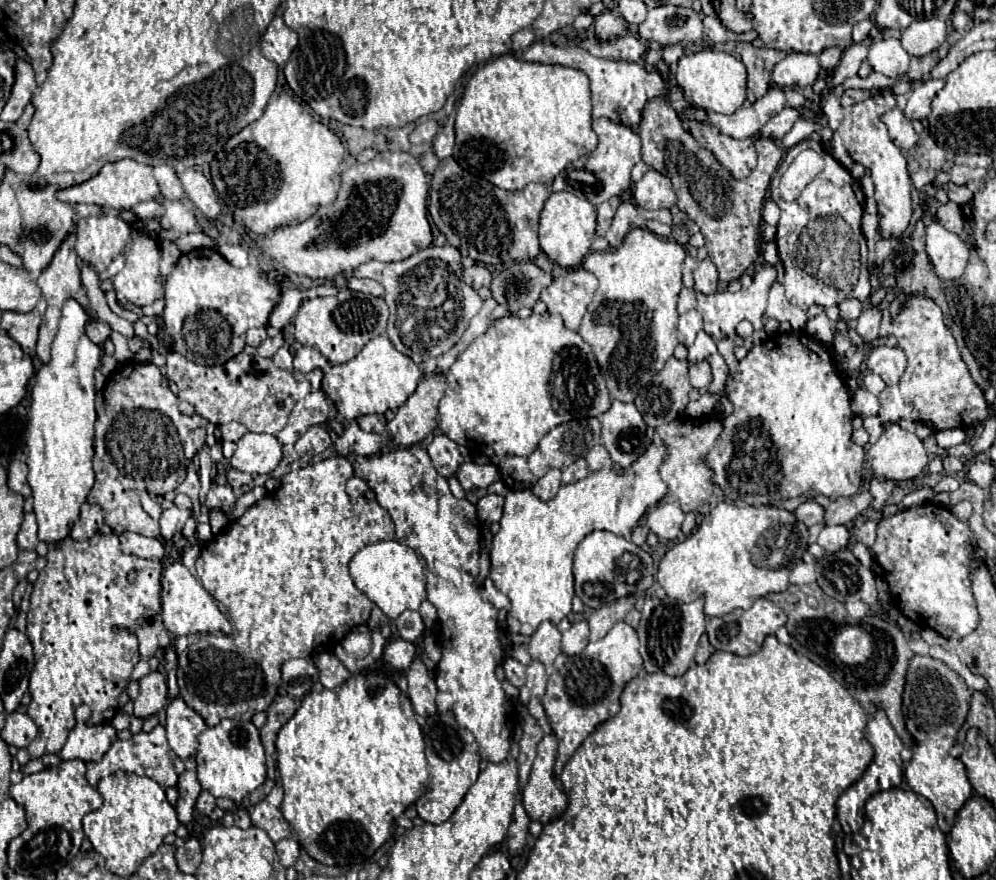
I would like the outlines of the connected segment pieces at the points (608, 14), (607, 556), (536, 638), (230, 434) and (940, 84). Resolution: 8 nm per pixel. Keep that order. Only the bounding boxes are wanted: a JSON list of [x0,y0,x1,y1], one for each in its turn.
[[594,10,624,40],[574,532,654,608],[528,622,562,670],[220,422,248,442],[904,80,944,120]]

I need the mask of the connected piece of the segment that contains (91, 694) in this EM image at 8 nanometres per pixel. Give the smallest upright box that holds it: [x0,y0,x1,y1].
[26,534,162,758]

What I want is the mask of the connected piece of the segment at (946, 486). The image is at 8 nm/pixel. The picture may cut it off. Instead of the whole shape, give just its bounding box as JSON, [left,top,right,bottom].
[934,476,958,492]

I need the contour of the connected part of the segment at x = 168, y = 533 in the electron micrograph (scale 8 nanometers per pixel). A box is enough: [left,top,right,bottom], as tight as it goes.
[160,506,190,540]

